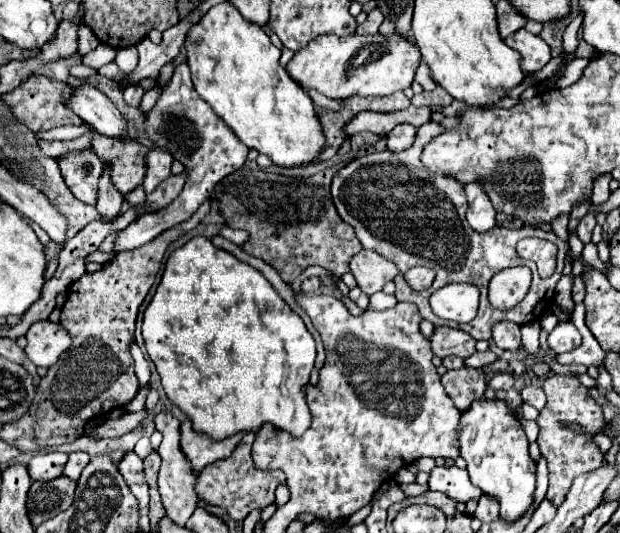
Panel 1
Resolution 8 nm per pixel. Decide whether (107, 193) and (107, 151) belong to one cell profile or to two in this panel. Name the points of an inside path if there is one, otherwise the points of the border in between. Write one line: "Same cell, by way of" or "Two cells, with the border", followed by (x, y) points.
Two cells, with the border (105, 167), (109, 168), (109, 179), (112, 181), (113, 187), (117, 191), (120, 191), (120, 194), (124, 195)

